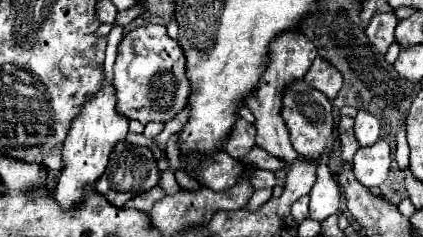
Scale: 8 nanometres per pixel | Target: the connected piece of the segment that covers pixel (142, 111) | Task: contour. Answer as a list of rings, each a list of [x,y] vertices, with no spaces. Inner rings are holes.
[[[146,24],[128,32],[118,44],[114,64],[114,88],[118,98],[118,112],[128,120],[142,124],[150,120],[168,122],[180,114],[188,102],[190,82],[184,76],[184,52],[178,42],[166,34],[164,26]]]

